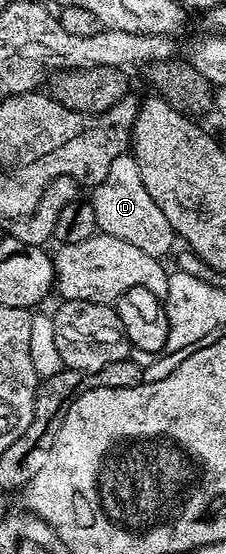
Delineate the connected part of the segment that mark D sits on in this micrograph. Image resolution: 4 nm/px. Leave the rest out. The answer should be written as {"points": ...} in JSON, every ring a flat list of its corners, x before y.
{"points":[[128,153,117,157,113,165,109,165,109,173,105,173,105,181,101,181,90,192,89,201,93,211,97,213,99,231,109,237,121,237,121,241,129,241,136,249,142,249,156,257,164,257,177,243,174,229,165,221,165,213,157,209,157,201,149,197,145,190,145,181,141,181,141,169,137,169,134,155]]}

